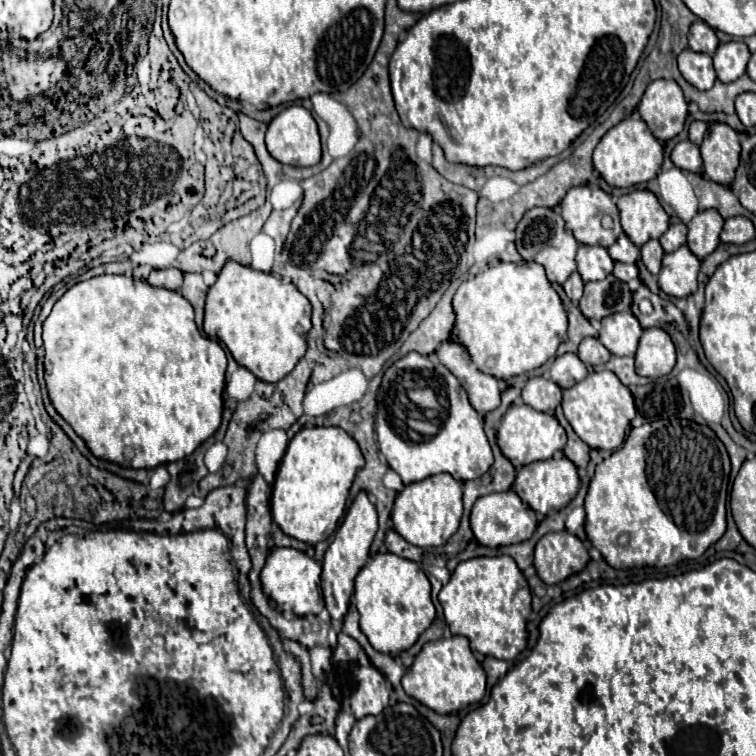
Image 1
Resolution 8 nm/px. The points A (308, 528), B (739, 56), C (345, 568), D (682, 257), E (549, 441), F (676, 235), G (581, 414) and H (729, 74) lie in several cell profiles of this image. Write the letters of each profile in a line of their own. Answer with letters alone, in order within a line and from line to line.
A
B H
C
D
E
F
G

